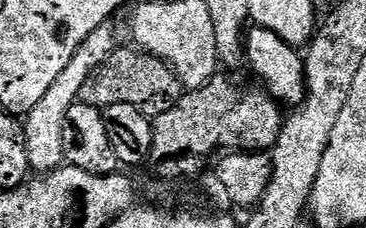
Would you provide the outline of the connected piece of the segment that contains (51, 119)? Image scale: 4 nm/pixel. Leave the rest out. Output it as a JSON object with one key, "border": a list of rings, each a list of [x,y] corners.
{"border":[[[102,30],[94,31],[79,46],[77,53],[69,61],[69,65],[65,65],[61,77],[57,77],[57,81],[53,81],[53,85],[49,85],[49,93],[45,93],[45,97],[41,101],[37,101],[34,109],[25,116],[25,122],[22,124],[23,140],[25,140],[27,150],[27,166],[32,172],[48,173],[64,166],[63,130],[69,105],[80,98],[80,87],[85,82],[87,75],[93,72],[113,50],[110,37],[103,34]]]}

